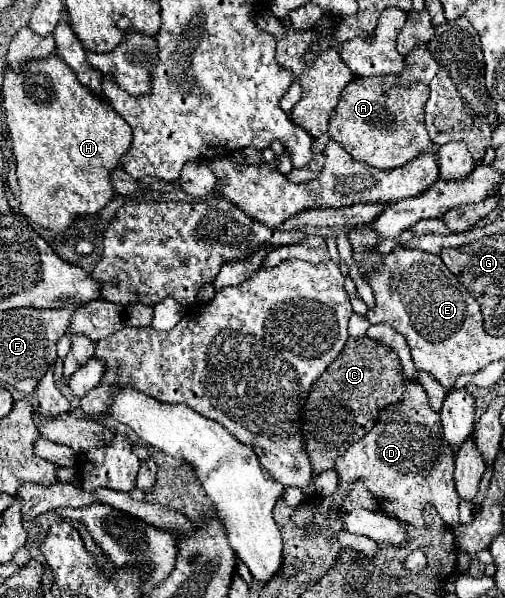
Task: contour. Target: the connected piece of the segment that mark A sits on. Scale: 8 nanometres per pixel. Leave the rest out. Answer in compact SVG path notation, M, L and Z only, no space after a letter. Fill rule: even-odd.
M396 74L356 78L340 94L328 122L328 136L340 142L356 162L380 170L404 166L408 160L434 148L424 126L424 104L428 102L428 94L428 84L412 82L400 86Z

